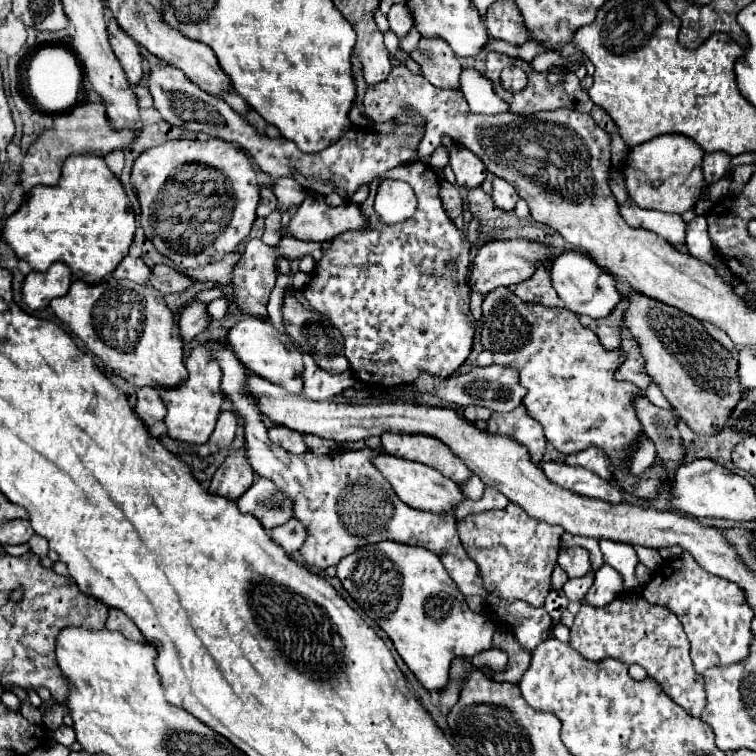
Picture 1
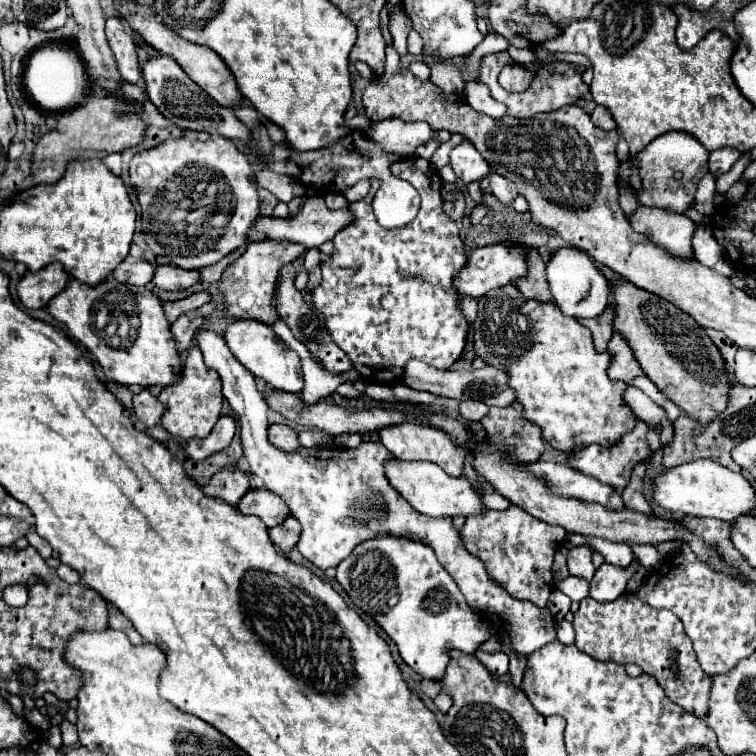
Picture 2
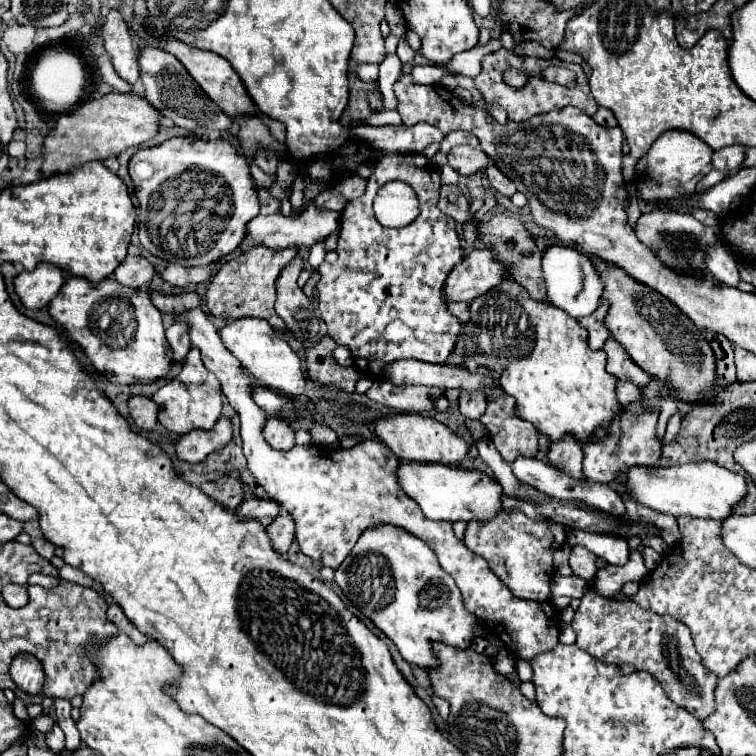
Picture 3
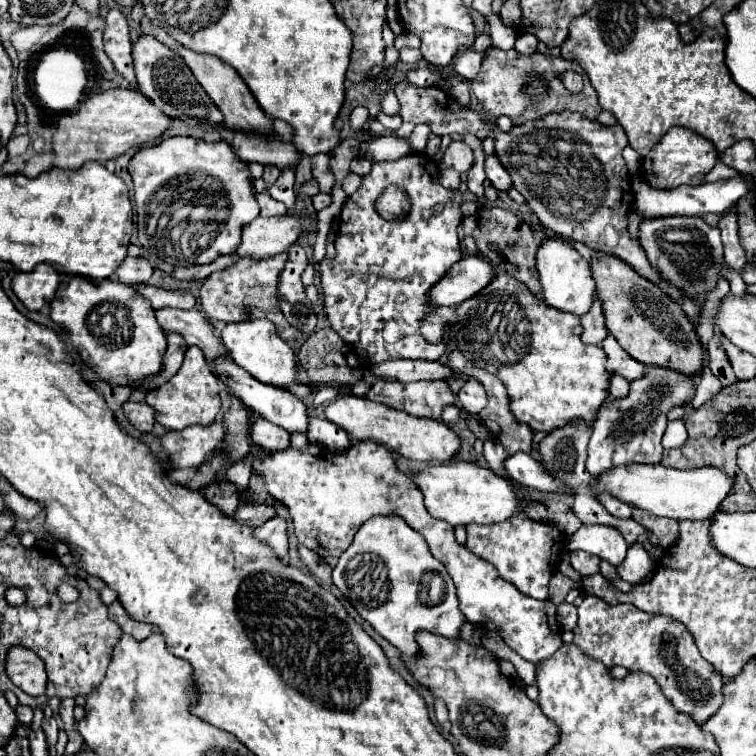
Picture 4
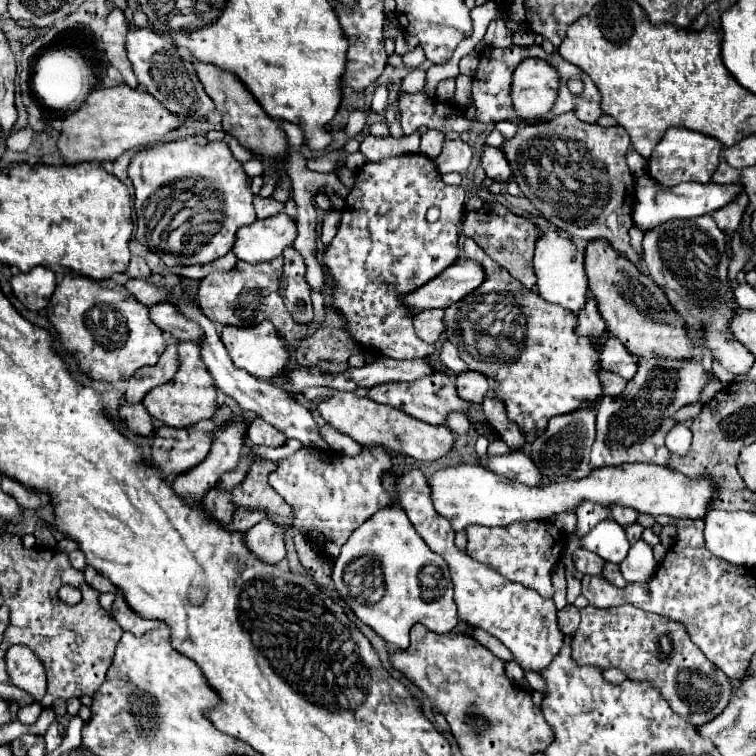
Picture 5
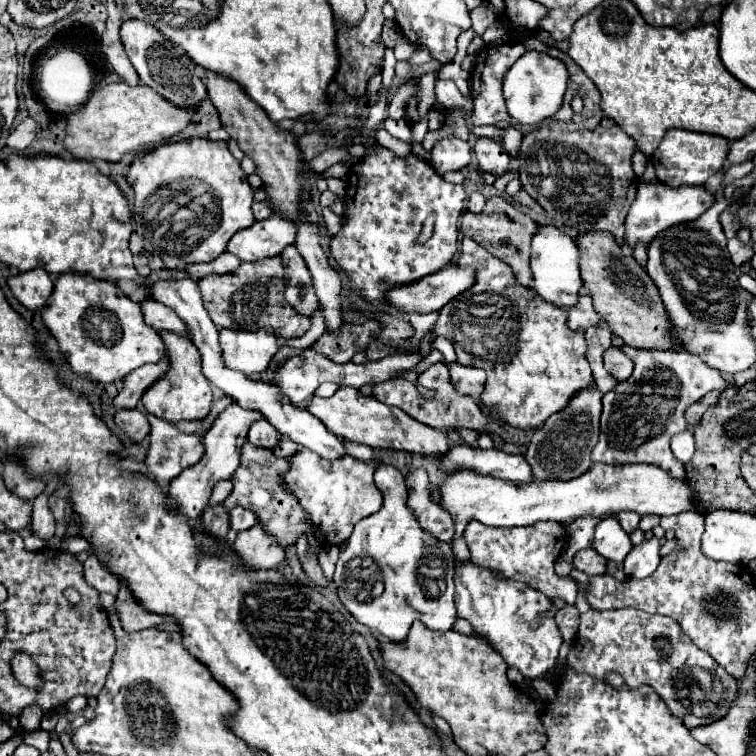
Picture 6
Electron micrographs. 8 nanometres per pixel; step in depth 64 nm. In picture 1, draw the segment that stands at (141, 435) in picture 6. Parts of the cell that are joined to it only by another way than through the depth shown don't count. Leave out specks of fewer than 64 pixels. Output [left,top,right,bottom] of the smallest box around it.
[136,386,166,428]

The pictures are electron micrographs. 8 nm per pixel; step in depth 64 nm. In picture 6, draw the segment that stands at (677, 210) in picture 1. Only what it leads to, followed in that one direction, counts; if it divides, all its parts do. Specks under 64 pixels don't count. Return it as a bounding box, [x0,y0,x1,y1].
[651,128,730,186]

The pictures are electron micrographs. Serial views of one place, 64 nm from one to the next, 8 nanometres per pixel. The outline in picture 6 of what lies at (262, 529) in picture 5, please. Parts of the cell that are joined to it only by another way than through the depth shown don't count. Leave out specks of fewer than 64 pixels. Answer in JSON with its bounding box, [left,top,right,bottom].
[232,524,284,570]

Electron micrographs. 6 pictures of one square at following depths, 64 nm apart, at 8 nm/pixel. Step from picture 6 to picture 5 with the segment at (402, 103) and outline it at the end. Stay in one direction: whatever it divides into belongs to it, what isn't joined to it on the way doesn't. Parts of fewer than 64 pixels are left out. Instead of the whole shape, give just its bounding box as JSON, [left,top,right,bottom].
[402,70,424,94]

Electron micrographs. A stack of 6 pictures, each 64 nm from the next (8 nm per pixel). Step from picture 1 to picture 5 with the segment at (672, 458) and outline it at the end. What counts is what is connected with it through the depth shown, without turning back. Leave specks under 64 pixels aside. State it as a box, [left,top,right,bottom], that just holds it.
[598,368,626,396]

